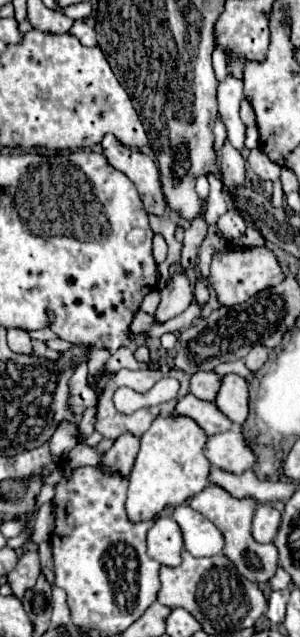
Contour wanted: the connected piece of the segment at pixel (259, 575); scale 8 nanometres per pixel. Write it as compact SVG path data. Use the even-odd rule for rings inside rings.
M210 483L206 489L202 489L198 495L194 495L188 505L196 511L200 511L204 517L208 517L224 535L226 545L224 545L224 555L240 569L240 573L244 573L244 577L248 577L250 581L256 583L266 583L274 571L276 571L276 563L278 563L278 551L272 545L262 545L256 543L251 533L252 515L256 509L256 501L250 497L244 499L236 499L232 497L226 489L222 489L220 485Z

